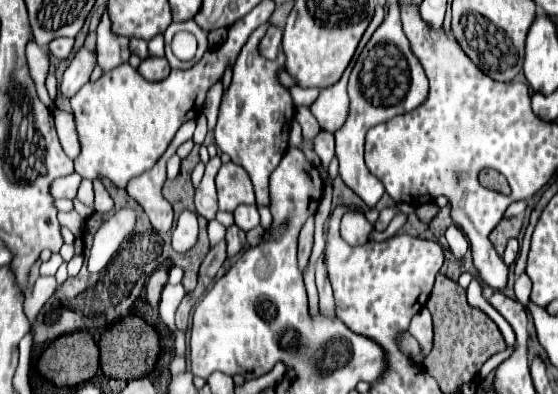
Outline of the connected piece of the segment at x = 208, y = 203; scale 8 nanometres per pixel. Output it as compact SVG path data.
M211 158L205 166L205 176L195 190L195 212L213 220L217 214L217 192L215 192L215 174L221 166L219 158Z

